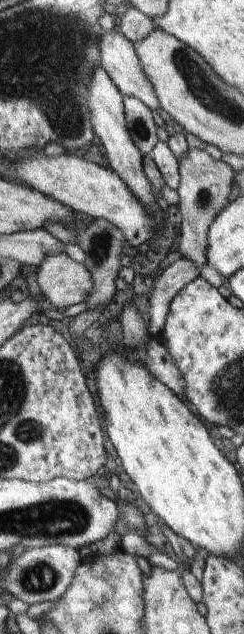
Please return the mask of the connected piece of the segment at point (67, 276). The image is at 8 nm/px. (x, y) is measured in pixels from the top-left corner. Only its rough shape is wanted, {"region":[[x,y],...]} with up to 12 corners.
{"region":[[65,252],[38,268],[42,295],[58,310],[85,302],[89,270]]}

